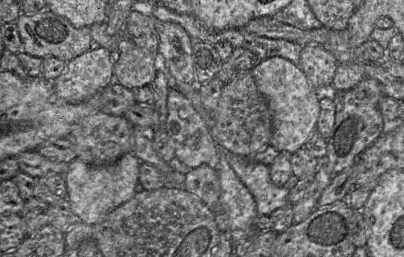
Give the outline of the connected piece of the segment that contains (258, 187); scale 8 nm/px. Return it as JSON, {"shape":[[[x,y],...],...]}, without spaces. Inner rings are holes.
{"shape":[[[230,151],[227,153],[227,161],[254,197],[258,215],[269,216],[276,209],[292,205],[288,201],[290,189],[272,183],[268,165]]]}

